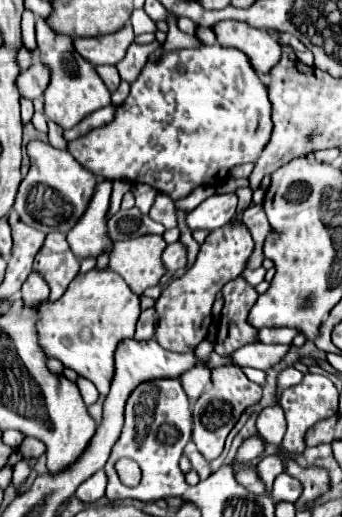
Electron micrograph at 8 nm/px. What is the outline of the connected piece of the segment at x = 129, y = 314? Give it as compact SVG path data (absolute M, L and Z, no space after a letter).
M95 267L87 273L79 273L69 283L65 295L55 303L43 303L43 307L39 307L39 313L41 313L41 319L37 323L37 331L39 331L39 341L43 343L43 349L47 351L47 355L61 359L63 365L75 369L79 375L93 381L93 385L101 395L107 395L111 387L113 371L115 371L117 345L125 339L133 339L135 335L135 325L141 313L139 295L135 295L127 287L127 283L119 275L115 275L115 271Z

